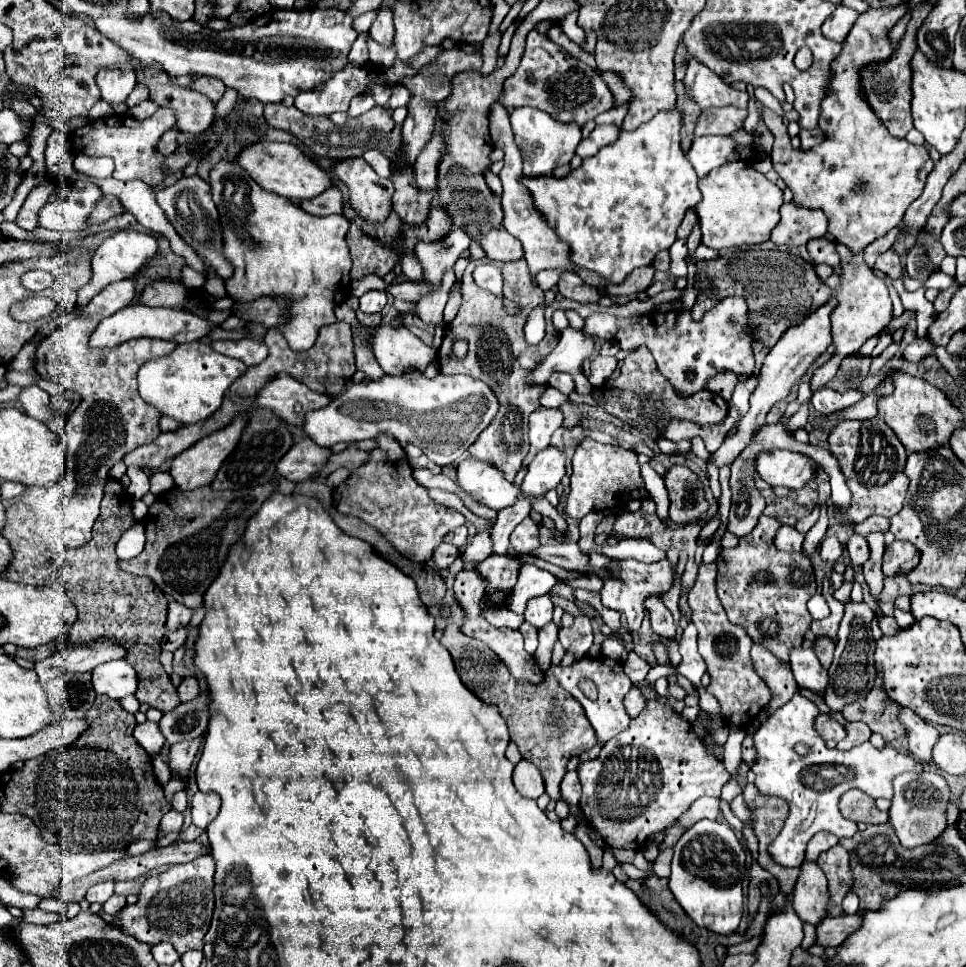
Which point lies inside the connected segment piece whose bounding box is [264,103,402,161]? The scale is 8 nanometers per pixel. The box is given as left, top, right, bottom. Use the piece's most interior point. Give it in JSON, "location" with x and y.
{"location":[373,129]}

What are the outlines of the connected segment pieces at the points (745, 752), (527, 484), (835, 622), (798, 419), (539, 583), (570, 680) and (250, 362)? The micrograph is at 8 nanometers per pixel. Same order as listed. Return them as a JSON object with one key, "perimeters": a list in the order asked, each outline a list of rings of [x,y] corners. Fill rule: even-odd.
{"perimeters":[[[[747,734],[745,736],[744,743],[742,743],[742,759],[744,759],[748,765],[752,765],[754,757],[756,757],[754,743],[752,743],[752,737]]],[[[544,447],[538,451],[538,455],[532,459],[528,467],[528,475],[522,481],[522,489],[526,493],[542,495],[548,489],[556,487],[564,477],[566,453],[560,447]]],[[[825,577],[822,581],[822,594],[830,607],[830,615],[826,619],[820,619],[820,621],[812,621],[812,633],[818,637],[818,635],[830,635],[830,639],[834,639],[834,643],[838,641],[838,627],[840,627],[840,619],[842,619],[842,603],[836,601],[832,594],[829,593],[830,579]]],[[[804,403],[804,405],[800,407],[800,411],[790,417],[790,421],[788,421],[790,429],[798,429],[798,427],[804,427],[804,425],[808,423],[808,405],[810,405],[810,403]]],[[[526,561],[522,563],[522,567],[520,567],[518,573],[520,573],[518,575],[518,583],[512,589],[512,593],[510,593],[508,607],[514,613],[522,615],[526,601],[530,597],[550,593],[550,589],[556,585],[556,577],[550,571],[544,571],[544,569],[532,565],[532,563],[526,563]]],[[[584,657],[584,659],[576,661],[576,663],[572,663],[570,667],[550,665],[550,669],[546,671],[546,675],[554,677],[562,685],[562,689],[568,689],[568,693],[580,701],[580,705],[582,705],[586,717],[590,721],[597,739],[602,745],[624,731],[630,724],[630,717],[628,717],[628,713],[626,713],[626,709],[622,705],[622,699],[630,691],[632,683],[626,677],[620,661],[614,661],[614,659],[608,659],[608,657],[598,657],[598,659]],[[580,677],[588,677],[588,679],[592,679],[596,683],[596,687],[598,687],[598,699],[592,701],[578,689]]],[[[240,339],[240,341],[212,341],[210,347],[222,355],[240,359],[248,367],[254,367],[262,363],[268,355],[268,347],[264,341],[252,341],[252,339]]]]}

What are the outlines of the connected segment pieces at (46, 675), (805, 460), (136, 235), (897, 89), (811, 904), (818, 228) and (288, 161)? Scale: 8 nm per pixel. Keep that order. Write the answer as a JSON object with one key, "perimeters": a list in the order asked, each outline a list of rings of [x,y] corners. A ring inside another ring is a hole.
{"perimeters":[[[[98,639],[92,643],[82,643],[80,647],[66,647],[60,653],[54,653],[52,657],[34,663],[34,671],[42,685],[46,685],[50,679],[56,679],[62,675],[62,671],[92,671],[100,663],[122,659],[126,655],[126,649],[112,639]]],[[[766,451],[758,455],[758,475],[772,487],[784,485],[790,489],[806,487],[818,471],[818,463],[808,455],[794,451]]],[[[120,229],[120,231],[112,233],[110,237],[106,237],[102,241],[102,245],[94,253],[94,259],[92,259],[92,271],[94,271],[92,281],[78,291],[78,303],[76,305],[82,307],[94,295],[98,295],[106,285],[136,275],[146,265],[146,261],[154,259],[156,255],[158,255],[158,241],[150,233],[140,231],[140,229]]],[[[922,1],[916,9],[912,9],[912,21],[910,21],[908,31],[902,37],[896,53],[890,55],[882,63],[868,65],[862,71],[862,89],[866,93],[868,103],[878,113],[878,117],[882,119],[882,123],[888,127],[890,135],[894,135],[898,139],[906,137],[906,133],[912,129],[912,115],[910,115],[910,99],[912,99],[910,75],[912,75],[912,71],[910,71],[910,59],[912,59],[912,53],[916,49],[916,29],[920,27],[920,23],[928,15],[928,11],[930,11],[930,3],[928,1]]],[[[804,861],[796,887],[792,891],[794,911],[802,921],[818,925],[826,917],[828,905],[828,881],[816,861]]],[[[794,201],[780,207],[780,223],[774,227],[770,241],[776,247],[806,245],[814,237],[824,237],[828,231],[828,219],[822,209],[804,209]]],[[[260,141],[244,147],[236,157],[238,167],[242,167],[262,189],[282,195],[286,199],[308,199],[320,195],[332,185],[330,173],[322,171],[308,155],[304,155],[292,143],[276,143],[276,141]]]]}

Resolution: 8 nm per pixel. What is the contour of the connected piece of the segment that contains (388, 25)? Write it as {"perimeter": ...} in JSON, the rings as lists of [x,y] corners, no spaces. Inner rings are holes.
{"perimeter":[[[380,7],[376,9],[376,19],[370,27],[370,37],[382,45],[390,45],[394,37],[394,25],[392,25],[392,9],[390,7]]]}

